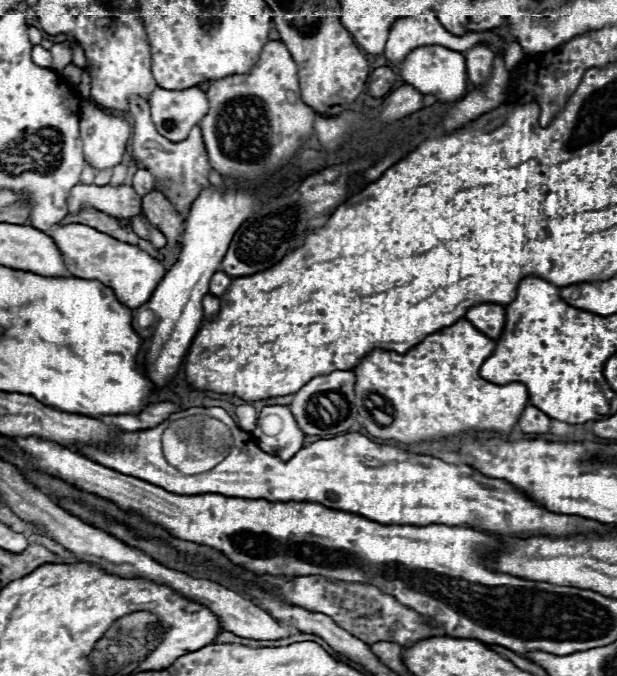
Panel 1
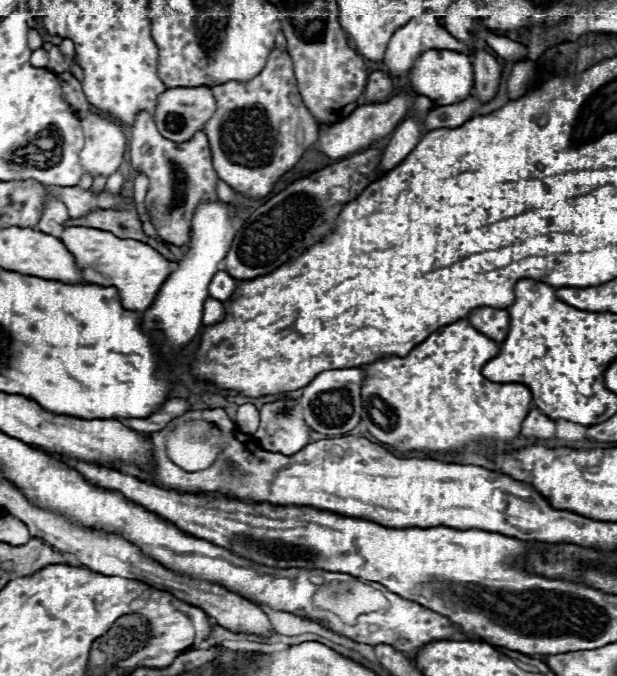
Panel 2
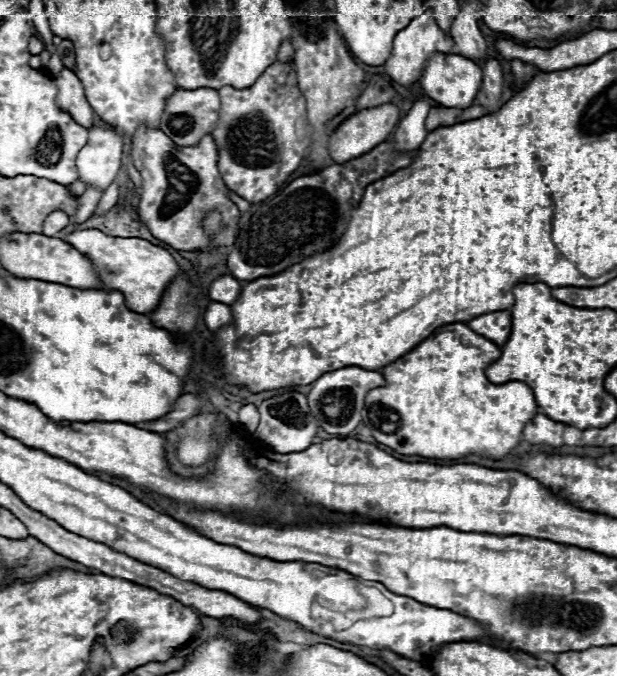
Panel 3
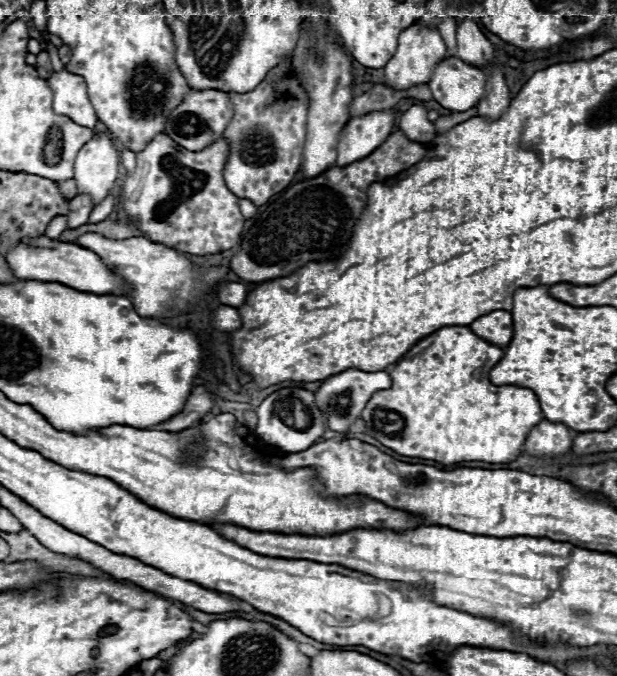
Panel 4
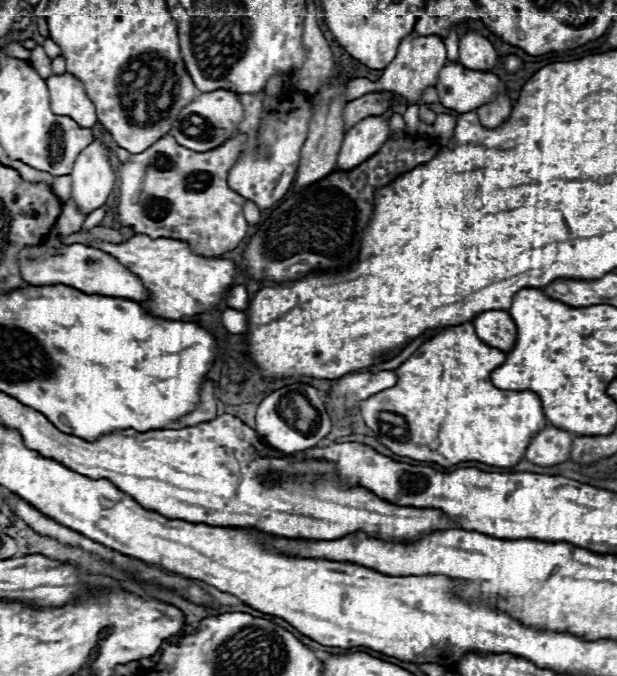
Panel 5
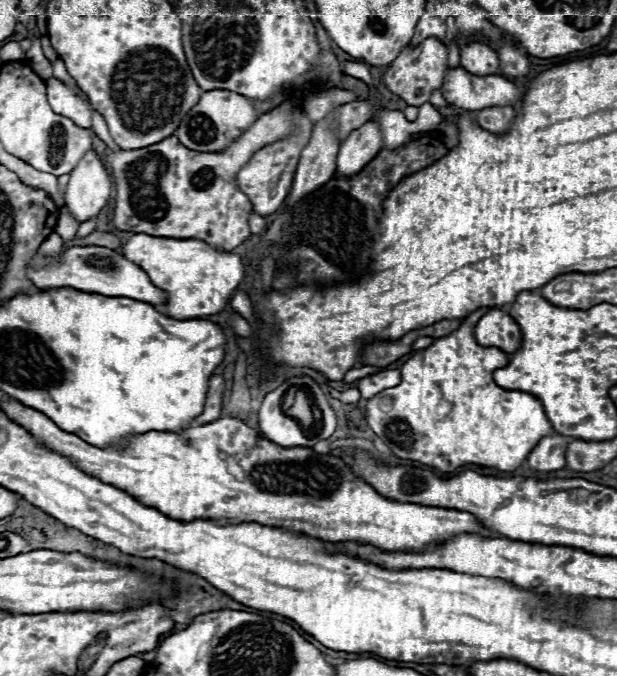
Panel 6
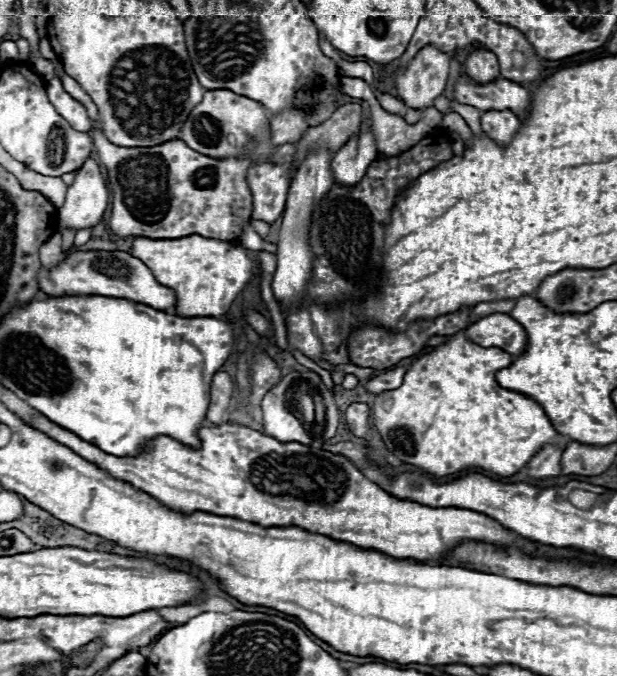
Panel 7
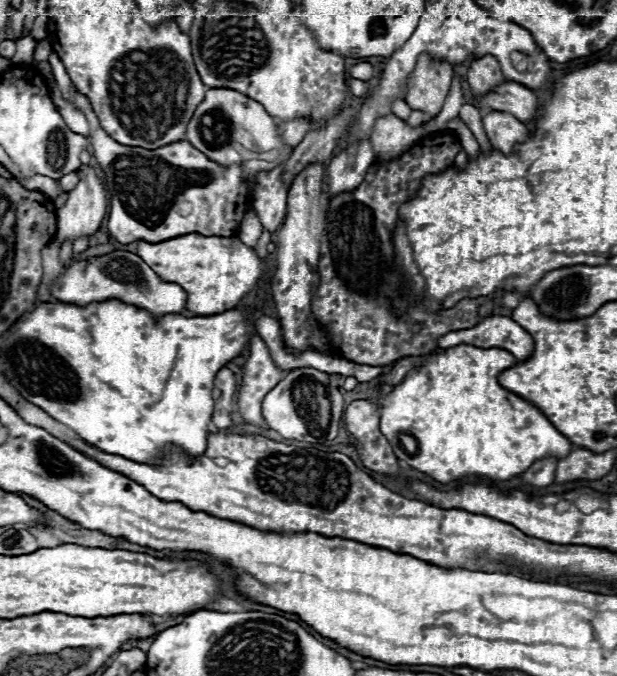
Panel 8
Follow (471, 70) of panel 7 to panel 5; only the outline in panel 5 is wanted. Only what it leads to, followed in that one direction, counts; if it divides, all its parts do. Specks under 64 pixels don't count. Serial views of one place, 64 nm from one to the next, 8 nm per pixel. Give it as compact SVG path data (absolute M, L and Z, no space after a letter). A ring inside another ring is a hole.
M466 30L460 36L460 64L464 64L470 70L488 72L496 64L496 50L494 46L474 30Z

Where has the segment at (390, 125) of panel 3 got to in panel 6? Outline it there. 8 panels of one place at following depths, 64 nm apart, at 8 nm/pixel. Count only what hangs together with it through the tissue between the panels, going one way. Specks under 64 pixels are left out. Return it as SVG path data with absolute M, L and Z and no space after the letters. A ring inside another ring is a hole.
M366 122L352 130L350 136L340 144L336 172L338 176L354 176L382 150L382 132L376 122Z

